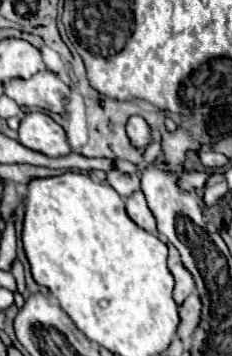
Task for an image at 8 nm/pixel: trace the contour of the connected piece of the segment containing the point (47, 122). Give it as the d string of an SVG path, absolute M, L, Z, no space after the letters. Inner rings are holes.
M32 111L20 119L20 143L48 157L70 155L70 145L64 129L46 113Z

